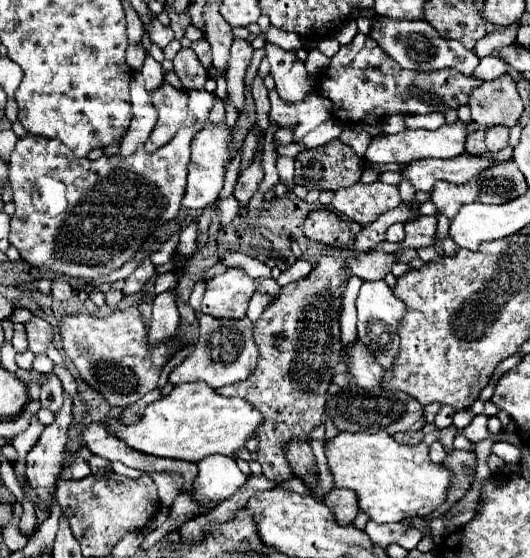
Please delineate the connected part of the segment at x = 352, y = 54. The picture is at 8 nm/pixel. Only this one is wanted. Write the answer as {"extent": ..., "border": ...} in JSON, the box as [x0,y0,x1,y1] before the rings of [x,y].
{"extent":[317,33,483,125],"border":[[[357,33],[355,39],[349,45],[341,47],[337,51],[337,55],[331,59],[331,65],[319,77],[317,91],[323,97],[331,99],[335,119],[339,119],[343,125],[353,125],[353,123],[359,123],[367,115],[375,115],[375,117],[383,117],[383,119],[389,115],[395,115],[395,113],[401,113],[401,115],[407,115],[407,113],[447,115],[449,109],[459,109],[461,105],[469,105],[471,91],[477,89],[481,83],[483,83],[481,79],[457,73],[457,69],[441,69],[441,71],[431,71],[431,73],[405,71],[387,53],[381,53],[381,47],[369,35]]]}

